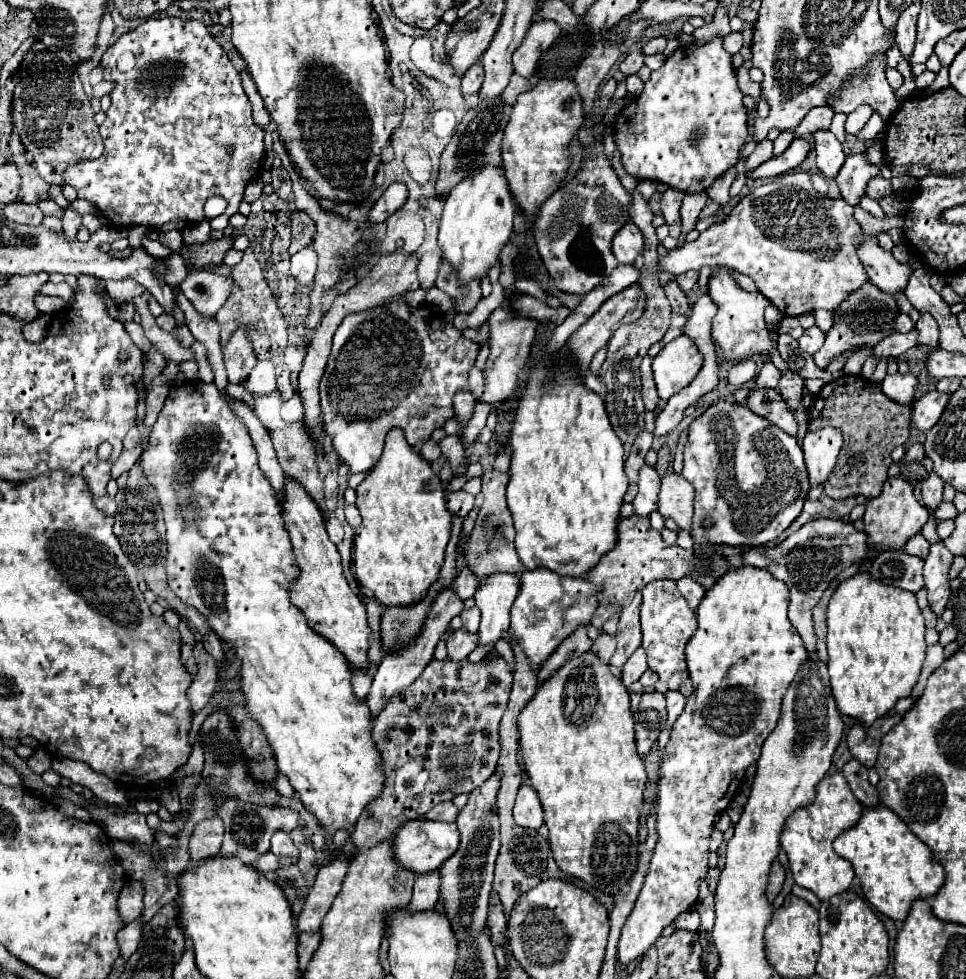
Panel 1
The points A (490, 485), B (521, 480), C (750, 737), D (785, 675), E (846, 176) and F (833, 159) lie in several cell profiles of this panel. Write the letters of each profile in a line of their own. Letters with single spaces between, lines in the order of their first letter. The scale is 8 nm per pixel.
A
B
C D
E
F

